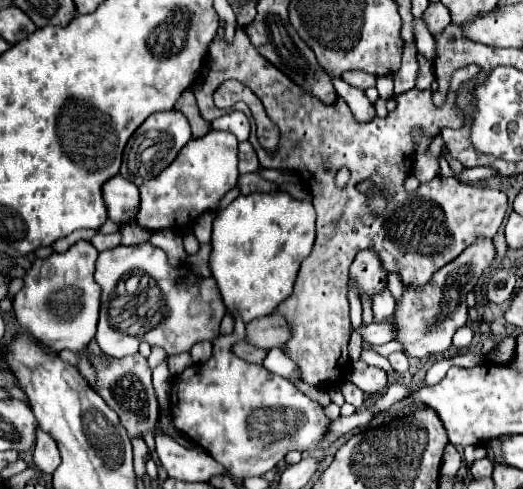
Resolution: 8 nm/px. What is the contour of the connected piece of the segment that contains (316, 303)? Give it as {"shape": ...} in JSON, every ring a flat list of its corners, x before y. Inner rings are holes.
{"shape":[[243,29,235,31,231,45,227,45,225,39,215,39,209,45,209,55,193,83,201,115,212,122,227,114,227,110,217,108,213,101,213,93,223,81,237,79,247,85,261,99,269,119,281,133,275,153,267,153,259,145,255,147,261,167,293,167,303,181,307,181,309,191,313,193,317,239,311,255,299,269,293,293,277,307,293,331,293,337,283,351,299,365,305,383,325,387,329,383,335,385,335,381,341,383,347,377,347,367,351,365,347,357,347,343,351,335,347,277,349,267,361,249,373,249,379,255,383,269,401,277,403,287,423,287,431,281,435,271,459,257,479,235,495,237,503,223,507,195,501,189,465,185,455,177,435,177,411,195,403,187,411,173,411,157,415,151,415,141,411,137,413,127,423,129,427,137,437,135,445,125,453,129,463,127,465,115,455,105,457,91,465,81,475,79,479,73,481,67,477,65,457,69,451,79,449,99,443,107,433,105,431,89,411,89,397,97,397,109,387,117,375,117,361,125,355,121,349,105,341,97,327,105,309,93,301,93,299,85,267,63,267,59,251,47],[339,167,349,167,351,171,351,181,345,189,335,187,335,173],[367,179,375,183,375,191,385,187,385,179,387,183,393,181,389,205,381,215,373,215,369,209,369,197,357,191,357,183]]}

